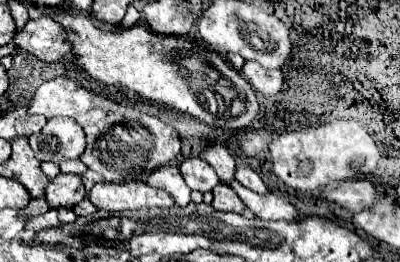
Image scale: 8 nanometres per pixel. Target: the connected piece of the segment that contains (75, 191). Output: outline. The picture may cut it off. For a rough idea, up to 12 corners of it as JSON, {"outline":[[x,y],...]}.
{"outline":[[57,174],[47,186],[49,208],[75,208],[85,198],[81,176]]}

